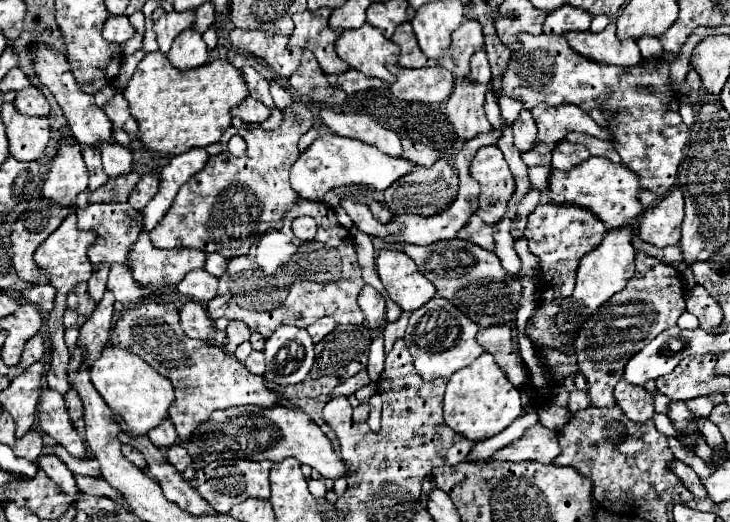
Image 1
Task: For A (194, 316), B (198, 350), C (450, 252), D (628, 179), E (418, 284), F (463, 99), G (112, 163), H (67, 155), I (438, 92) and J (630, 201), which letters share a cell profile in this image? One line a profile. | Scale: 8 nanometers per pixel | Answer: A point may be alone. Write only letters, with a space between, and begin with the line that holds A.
A
B
C
D J
E
F
G
H
I

